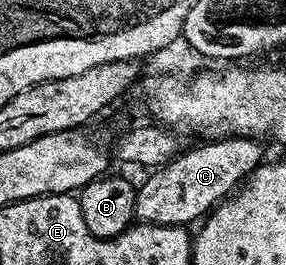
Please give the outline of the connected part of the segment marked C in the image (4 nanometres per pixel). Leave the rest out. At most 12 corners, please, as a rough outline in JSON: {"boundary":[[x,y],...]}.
{"boundary":[[233,135],[181,150],[135,188],[139,222],[183,227],[265,158]]}

